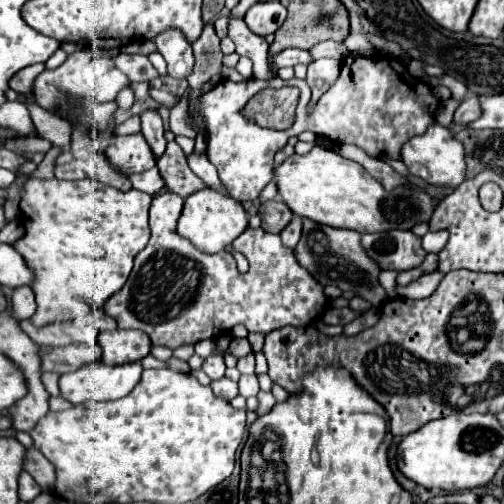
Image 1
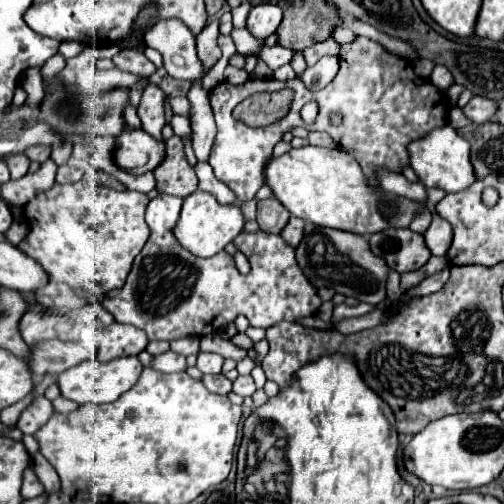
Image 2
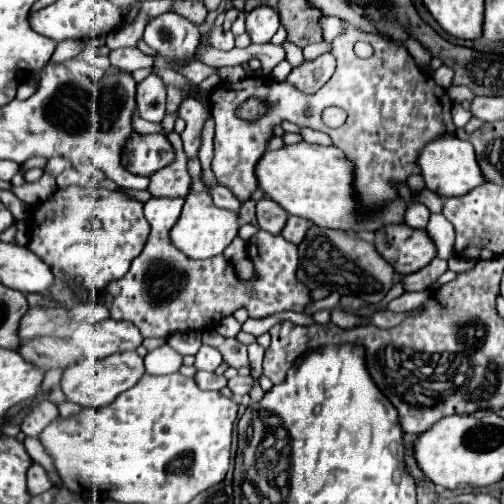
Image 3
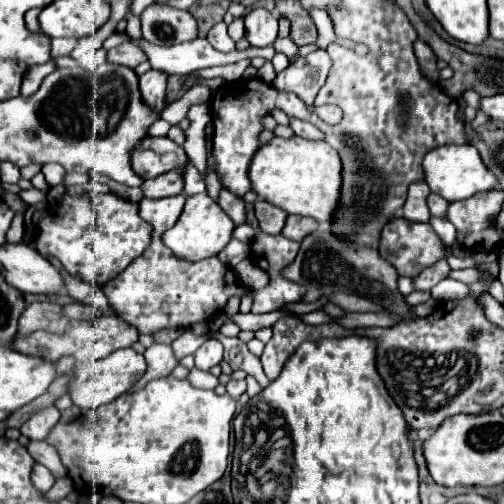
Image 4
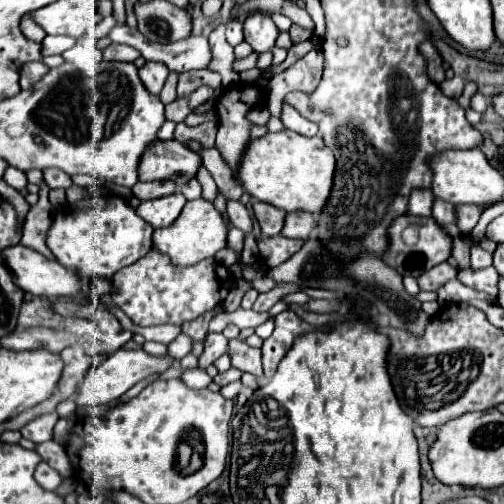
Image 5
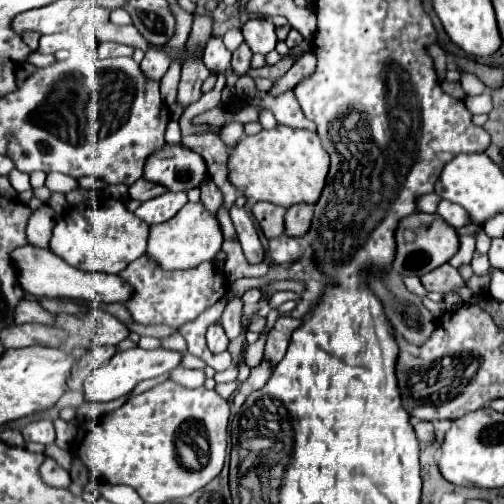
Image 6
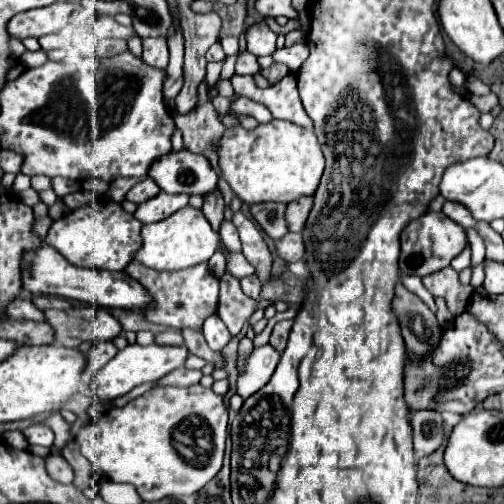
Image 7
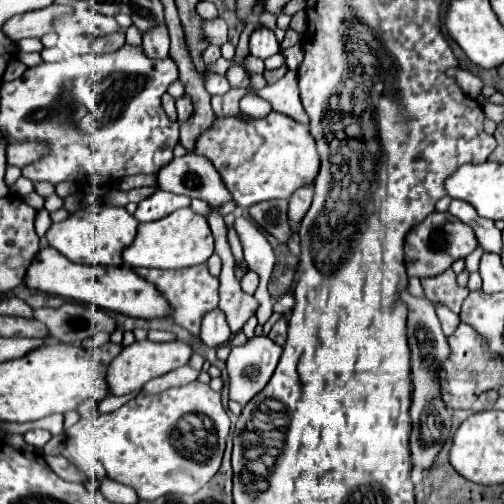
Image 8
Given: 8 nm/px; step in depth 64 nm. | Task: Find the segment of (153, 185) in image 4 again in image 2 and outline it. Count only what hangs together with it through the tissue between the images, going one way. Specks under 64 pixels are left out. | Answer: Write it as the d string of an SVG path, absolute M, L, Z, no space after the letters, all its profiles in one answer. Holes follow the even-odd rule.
M172 136L170 140L166 140L166 156L154 170L154 176L158 182L156 190L160 194L172 194L172 196L186 198L198 190L196 174L186 162L184 146L178 136Z

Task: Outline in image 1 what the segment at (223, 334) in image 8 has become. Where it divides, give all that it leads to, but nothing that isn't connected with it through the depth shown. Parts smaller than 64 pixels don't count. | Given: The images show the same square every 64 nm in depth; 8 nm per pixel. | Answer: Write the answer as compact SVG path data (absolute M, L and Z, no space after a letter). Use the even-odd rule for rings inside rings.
M208 356L202 370L212 378L212 380L220 380L224 378L226 366L224 366L224 358L222 356Z

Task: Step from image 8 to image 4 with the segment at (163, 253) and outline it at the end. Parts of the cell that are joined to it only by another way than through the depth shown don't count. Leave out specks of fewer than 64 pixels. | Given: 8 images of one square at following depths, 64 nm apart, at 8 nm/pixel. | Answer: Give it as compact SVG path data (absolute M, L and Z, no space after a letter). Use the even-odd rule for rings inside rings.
M204 192L204 194L194 194L194 196L186 198L182 216L178 218L178 222L170 230L164 232L162 240L176 256L190 260L190 262L196 262L196 260L216 256L220 250L224 250L232 238L234 228L236 226L232 224L232 218L226 216L226 212Z

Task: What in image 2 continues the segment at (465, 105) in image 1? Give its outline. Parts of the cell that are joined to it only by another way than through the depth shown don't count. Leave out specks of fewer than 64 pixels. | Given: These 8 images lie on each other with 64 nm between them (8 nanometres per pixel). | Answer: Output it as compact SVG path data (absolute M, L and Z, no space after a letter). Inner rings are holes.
M472 96L472 100L462 108L462 112L472 122L482 124L482 122L488 122L488 116L492 116L496 112L496 104L494 104L494 100L488 100L482 96Z

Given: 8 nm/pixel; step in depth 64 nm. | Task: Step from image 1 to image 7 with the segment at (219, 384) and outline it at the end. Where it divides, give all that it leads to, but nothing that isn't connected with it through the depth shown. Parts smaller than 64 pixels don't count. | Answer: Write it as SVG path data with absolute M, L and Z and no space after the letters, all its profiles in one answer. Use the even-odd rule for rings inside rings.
M178 368L176 372L170 372L164 376L158 386L194 386L202 378L200 370L188 370L188 368Z

